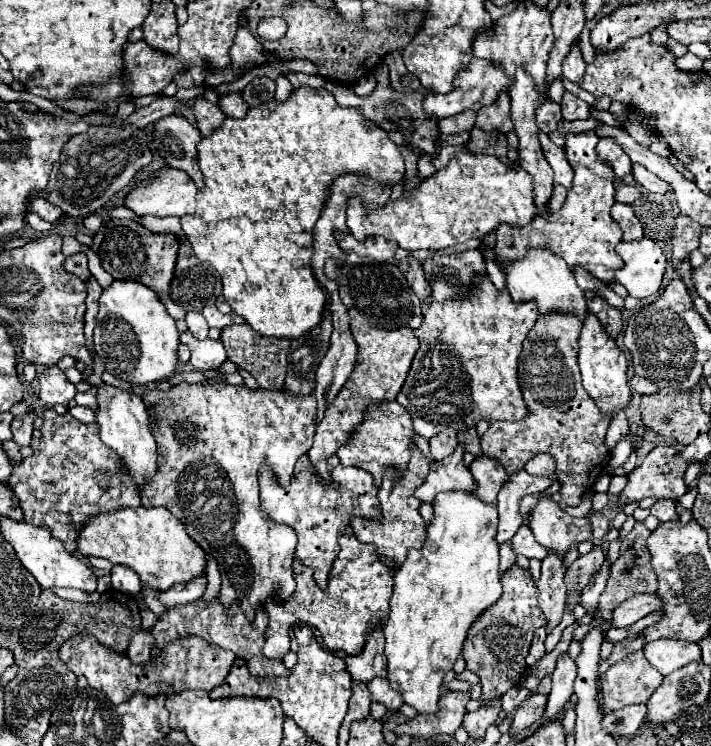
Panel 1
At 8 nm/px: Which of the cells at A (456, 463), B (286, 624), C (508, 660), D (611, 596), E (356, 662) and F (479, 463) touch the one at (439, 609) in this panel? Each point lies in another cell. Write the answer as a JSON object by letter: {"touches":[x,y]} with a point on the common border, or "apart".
{"A":{"touches":[452,490]},"B":{"touches":[390,598]},"C":{"touches":[483,611]},"D":"apart","E":{"touches":[384,652]},"F":{"touches":[484,500]}}

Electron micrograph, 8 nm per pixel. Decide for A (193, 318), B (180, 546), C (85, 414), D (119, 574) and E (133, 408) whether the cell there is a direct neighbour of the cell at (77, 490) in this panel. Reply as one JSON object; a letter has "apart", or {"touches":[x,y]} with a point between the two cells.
{"A":"apart","B":{"touches":[109,511]},"C":{"touches":[79,420]},"D":"apart","E":{"touches":[107,445]}}

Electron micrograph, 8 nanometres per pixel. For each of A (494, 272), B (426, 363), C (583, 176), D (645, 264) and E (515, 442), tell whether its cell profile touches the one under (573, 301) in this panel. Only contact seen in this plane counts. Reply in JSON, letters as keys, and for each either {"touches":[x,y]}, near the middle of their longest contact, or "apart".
{"A":{"touches":[505,277]},"B":{"touches":[522,301]},"C":{"touches":[541,248]},"D":"apart","E":{"touches":[562,313]}}

